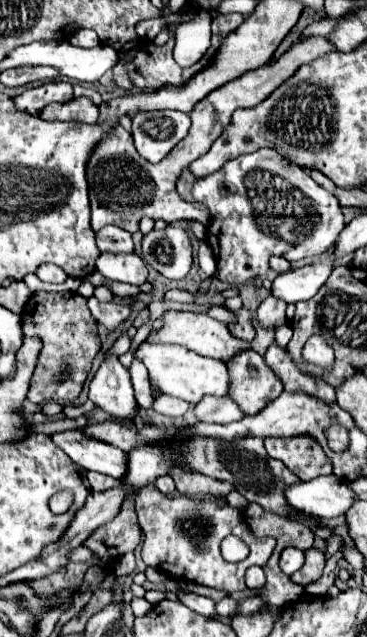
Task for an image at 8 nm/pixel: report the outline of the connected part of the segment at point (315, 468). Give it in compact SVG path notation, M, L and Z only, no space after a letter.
M301 434L297 438L265 438L265 450L271 458L281 460L303 482L333 474L333 462L313 436Z

